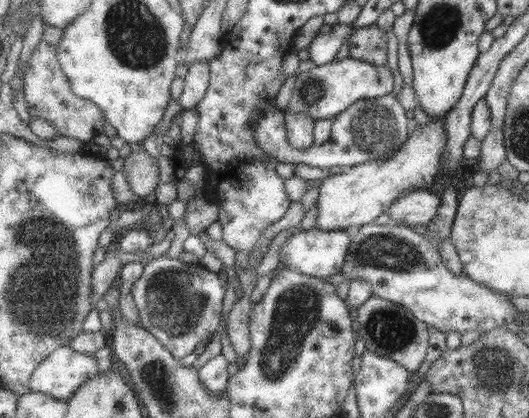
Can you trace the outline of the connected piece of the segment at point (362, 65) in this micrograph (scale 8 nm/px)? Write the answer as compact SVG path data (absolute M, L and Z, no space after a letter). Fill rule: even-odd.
M350 57L333 60L322 66L315 66L296 77L288 106L289 113L302 111L315 121L319 118L333 119L353 102L364 98L384 96L392 91L392 74L386 65L374 66Z

